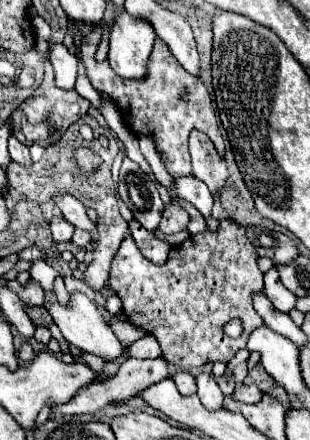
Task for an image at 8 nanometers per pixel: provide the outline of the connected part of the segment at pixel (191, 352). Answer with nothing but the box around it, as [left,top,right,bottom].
[109,219,263,371]

